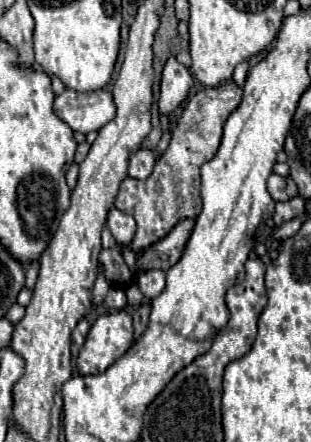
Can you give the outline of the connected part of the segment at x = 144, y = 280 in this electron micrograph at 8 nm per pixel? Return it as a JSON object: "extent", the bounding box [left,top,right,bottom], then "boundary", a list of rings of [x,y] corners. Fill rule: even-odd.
{"extent":[137,270,165,300],"boundary":[[[147,270],[145,274],[141,274],[137,278],[137,284],[139,284],[139,290],[143,292],[143,296],[153,300],[165,288],[165,272],[163,270]]]}

